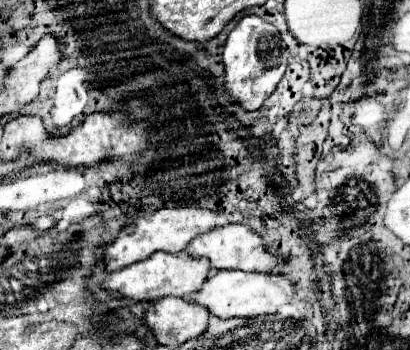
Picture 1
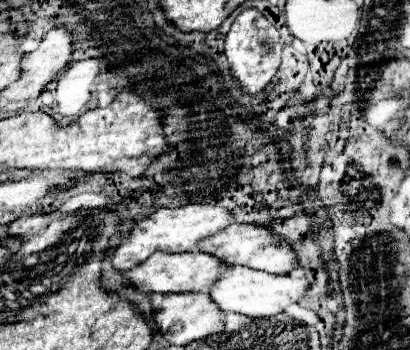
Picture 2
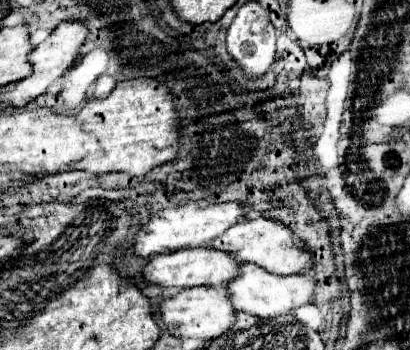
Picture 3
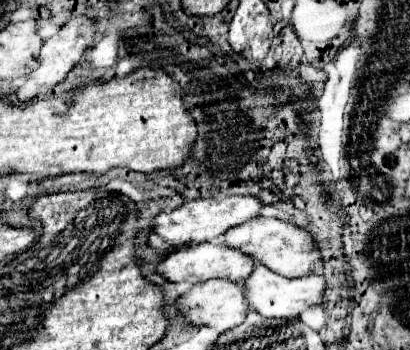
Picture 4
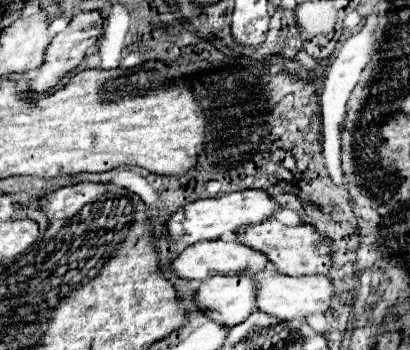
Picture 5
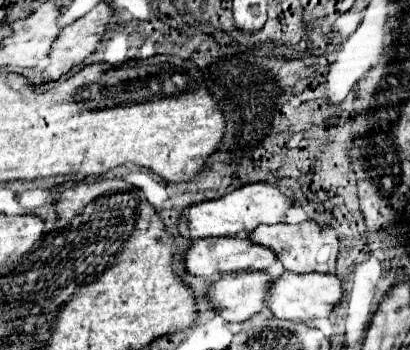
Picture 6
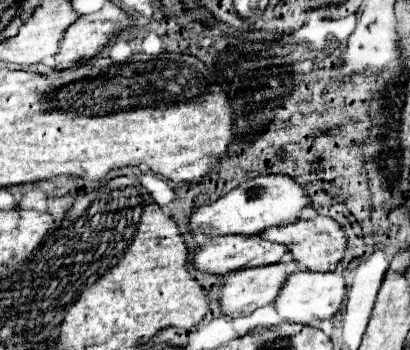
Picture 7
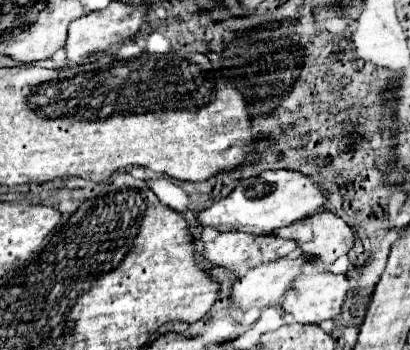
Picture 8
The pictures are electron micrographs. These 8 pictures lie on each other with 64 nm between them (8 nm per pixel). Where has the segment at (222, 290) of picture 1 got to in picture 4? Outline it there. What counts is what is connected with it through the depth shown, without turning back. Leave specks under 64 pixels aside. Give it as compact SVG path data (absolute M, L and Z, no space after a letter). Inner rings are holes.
M258 264L254 272L244 280L250 308L254 308L258 314L266 318L296 318L300 312L312 306L320 306L324 302L324 290L326 280L324 276L302 276L302 278L286 278L278 276L270 268L264 268Z

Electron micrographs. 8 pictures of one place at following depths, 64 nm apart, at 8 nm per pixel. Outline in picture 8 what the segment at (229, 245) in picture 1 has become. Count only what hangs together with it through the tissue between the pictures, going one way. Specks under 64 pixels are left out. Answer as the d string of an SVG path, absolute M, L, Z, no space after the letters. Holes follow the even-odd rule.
M320 212L312 218L298 220L274 232L280 238L294 238L308 256L318 256L324 264L332 264L338 256L354 246L354 230L336 214Z

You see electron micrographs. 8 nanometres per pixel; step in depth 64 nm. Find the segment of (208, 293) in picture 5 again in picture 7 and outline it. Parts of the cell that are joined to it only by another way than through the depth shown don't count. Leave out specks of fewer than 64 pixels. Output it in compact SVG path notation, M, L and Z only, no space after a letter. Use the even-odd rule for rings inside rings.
M286 262L226 274L220 294L222 312L238 318L250 314L260 306L272 304L276 300L276 294L280 294L280 288L284 286L288 274L290 272Z

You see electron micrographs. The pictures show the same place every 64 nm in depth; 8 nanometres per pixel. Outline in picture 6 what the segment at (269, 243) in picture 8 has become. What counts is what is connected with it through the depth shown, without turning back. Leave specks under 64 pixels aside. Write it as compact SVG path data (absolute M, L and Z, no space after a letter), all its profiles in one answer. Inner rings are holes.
M204 238L192 244L186 254L186 270L196 276L210 278L214 274L228 274L228 272L242 272L242 270L256 270L268 272L278 277L285 269L276 255L269 248L260 248L260 244L252 244L248 238Z

